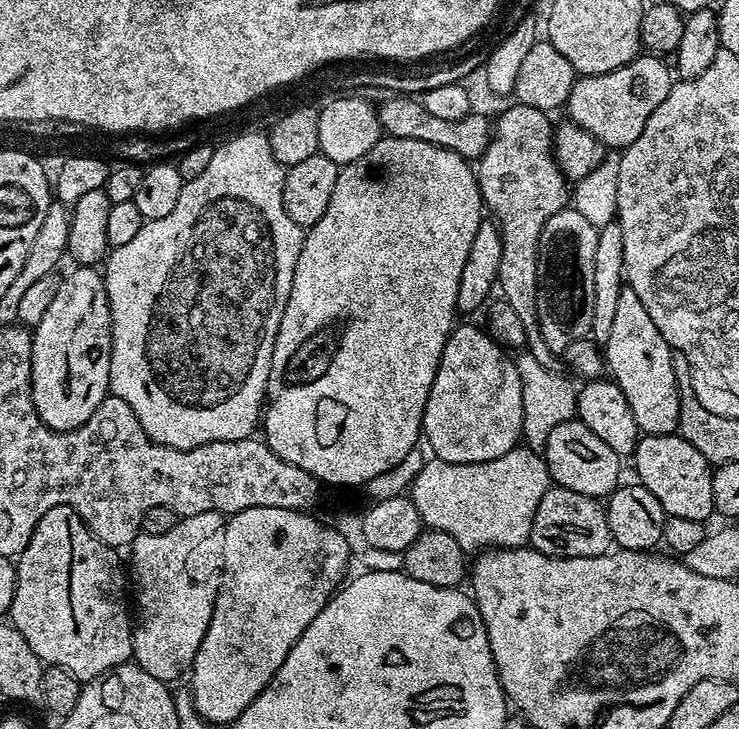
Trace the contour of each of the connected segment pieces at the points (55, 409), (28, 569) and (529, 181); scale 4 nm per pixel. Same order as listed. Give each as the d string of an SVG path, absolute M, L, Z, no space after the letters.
M76 266L73 272L61 279L58 294L50 301L42 322L31 329L32 334L32 401L38 418L47 428L59 432L69 432L81 428L98 410L98 406L108 395L110 382L110 354L112 353L112 315L108 305L108 295L104 277L95 267Z
M59 504L54 506L54 510L46 510L46 514L42 514L42 518L38 522L38 526L34 526L34 530L30 534L30 542L20 551L16 565L16 589L14 590L14 598L10 609L10 623L22 634L22 638L26 638L26 642L30 642L30 650L34 650L34 654L38 654L38 658L48 666L53 668L64 668L70 674L74 674L76 679L81 682L92 680L96 676L100 676L103 672L109 672L111 668L117 668L119 664L127 664L133 659L132 654L132 625L130 619L130 604L124 601L124 572L120 569L120 560L117 549L111 548L108 544L103 544L98 537L88 529L88 525L84 523L84 519L73 510L68 504Z
M519 102L506 109L500 118L494 122L493 136L486 151L478 158L476 164L476 180L479 182L479 192L487 211L494 212L494 220L500 229L502 238L501 264L498 265L497 289L501 290L503 303L508 304L514 314L518 315L520 327L524 332L525 349L537 359L546 370L563 371L564 364L557 353L545 344L541 326L538 322L537 310L537 252L541 238L542 226L558 212L567 207L568 180L555 161L555 129L551 124L549 113L538 110L537 107L526 106Z

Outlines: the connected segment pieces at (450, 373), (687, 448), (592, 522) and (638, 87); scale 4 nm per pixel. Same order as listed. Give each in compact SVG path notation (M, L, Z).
M460 323L453 327L426 402L423 439L432 447L433 457L450 463L490 462L517 447L522 440L522 382L518 378L516 361L511 355L507 356L509 353L483 327L480 328Z
M641 435L636 443L634 461L636 460L635 479L658 502L662 502L665 517L694 518L707 521L713 515L714 490L712 489L713 465L708 463L690 442L680 435L646 436Z
M551 486L542 495L538 510L535 511L528 544L547 556L590 558L604 555L614 544L605 505L595 496Z
M641 54L618 70L577 78L568 95L567 119L586 130L605 149L629 148L638 138L638 134L646 130L650 114L658 110L658 105L662 103L662 98L666 98L673 83L673 73L663 65L659 55Z

